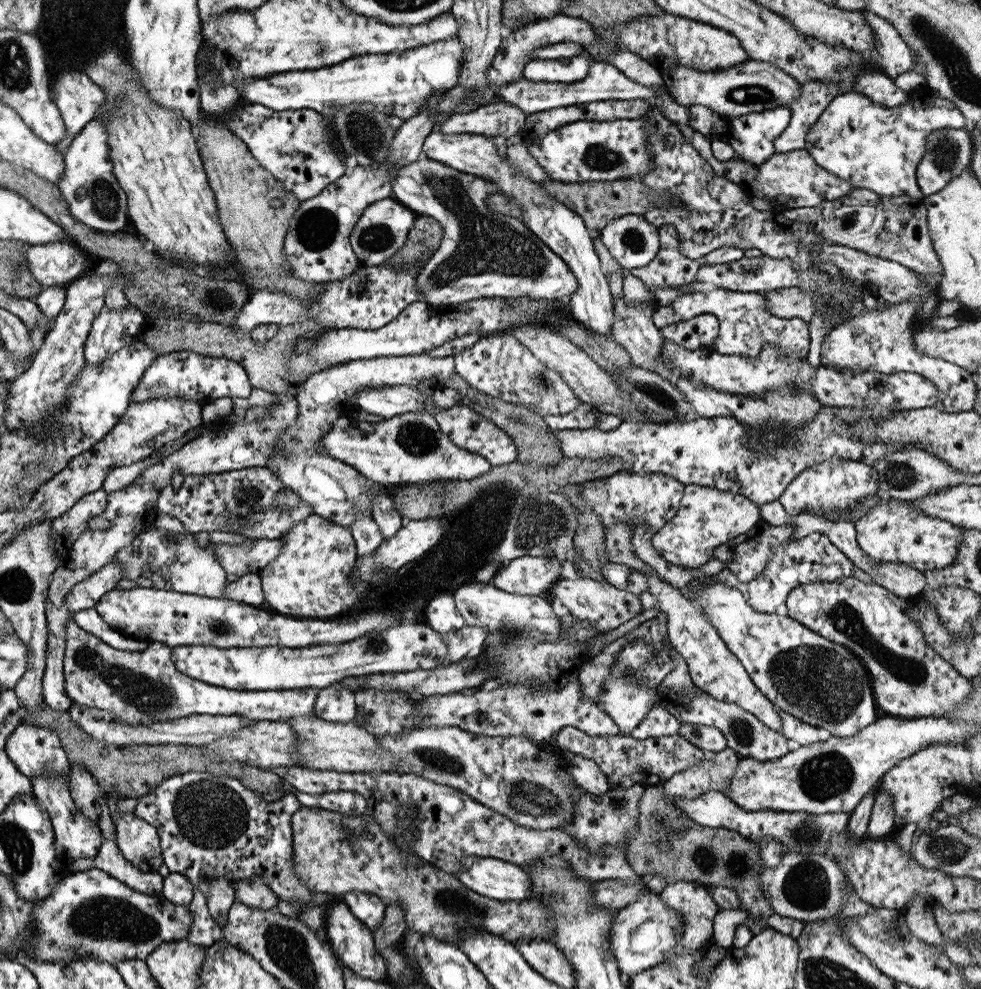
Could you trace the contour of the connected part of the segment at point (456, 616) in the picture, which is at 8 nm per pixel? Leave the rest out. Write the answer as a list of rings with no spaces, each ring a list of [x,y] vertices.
[[[452,593],[432,599],[423,612],[423,620],[438,633],[461,630],[465,625],[464,617],[458,612]]]

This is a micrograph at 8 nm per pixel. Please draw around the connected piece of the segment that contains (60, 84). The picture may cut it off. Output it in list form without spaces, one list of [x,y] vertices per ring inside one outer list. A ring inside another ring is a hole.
[[[68,71],[58,77],[52,98],[64,119],[67,137],[56,148],[64,154],[73,138],[90,122],[104,103],[105,94],[85,72]]]

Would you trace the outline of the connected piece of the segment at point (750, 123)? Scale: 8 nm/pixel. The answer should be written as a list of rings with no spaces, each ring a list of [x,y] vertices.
[[[696,104],[688,106],[687,109],[689,110],[689,126],[695,132],[699,132],[710,142],[722,141],[729,144],[735,152],[734,158],[742,159],[747,163],[753,162],[758,167],[775,153],[774,139],[789,125],[791,120],[791,110],[788,107],[743,114],[737,117],[720,114],[711,108]]]

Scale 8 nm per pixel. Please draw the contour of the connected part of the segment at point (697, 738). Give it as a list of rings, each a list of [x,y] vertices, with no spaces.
[[[680,721],[676,734],[707,752],[717,753],[727,747],[726,737],[721,733],[721,730],[714,728],[714,726]]]

